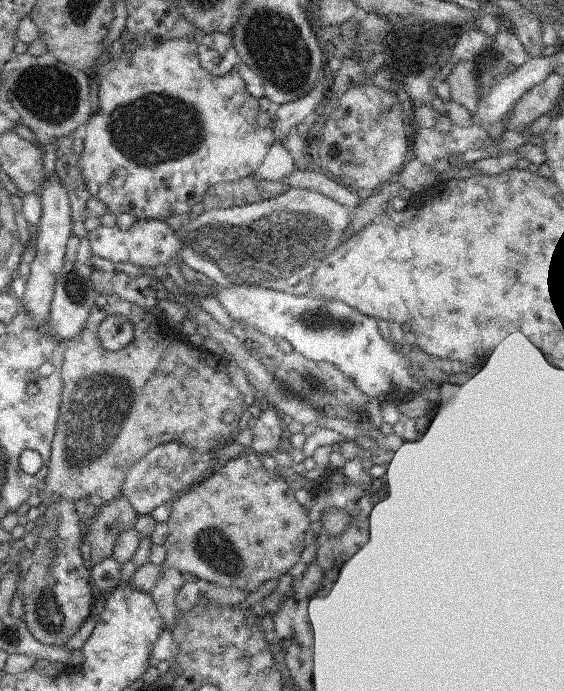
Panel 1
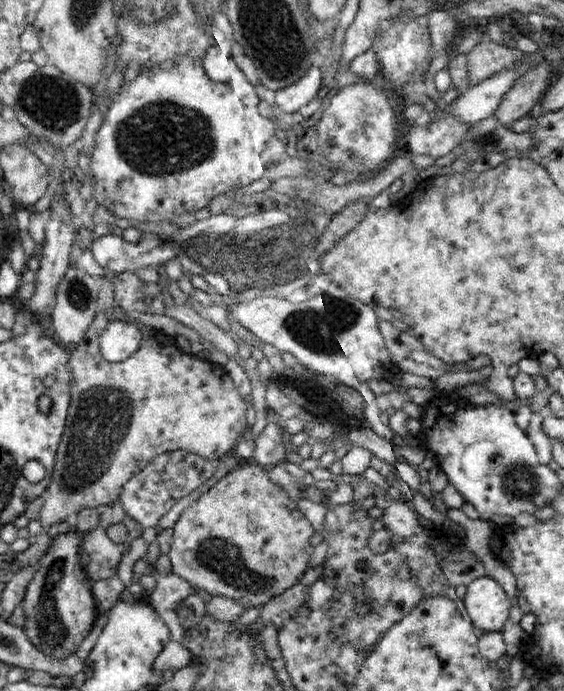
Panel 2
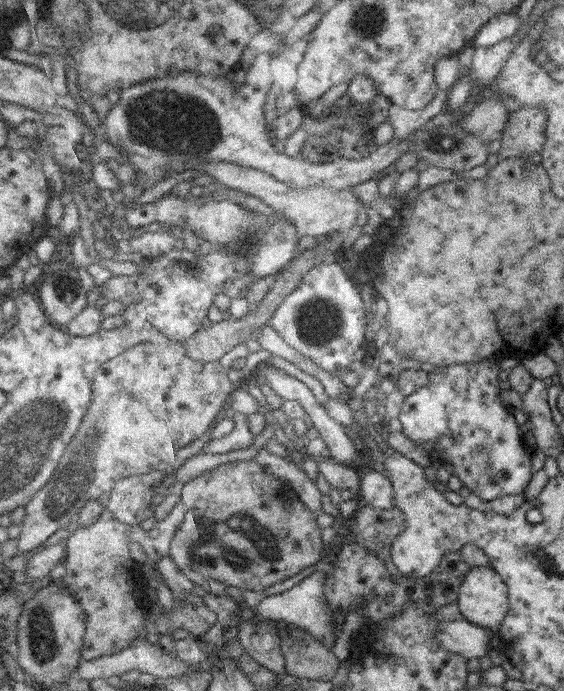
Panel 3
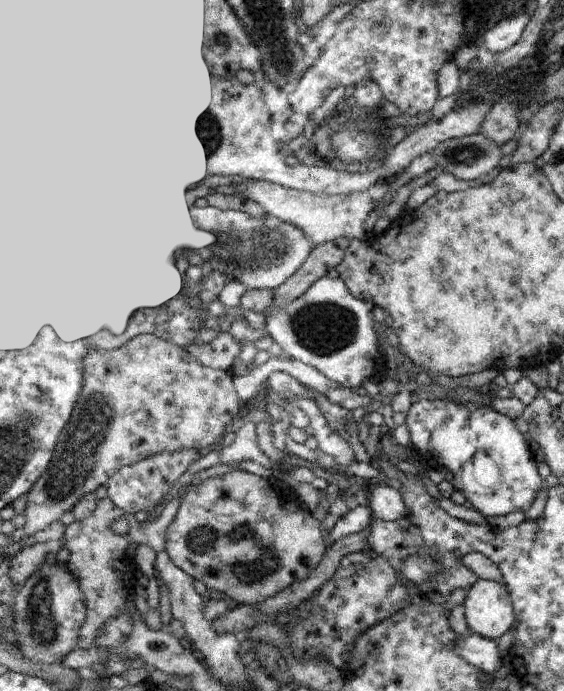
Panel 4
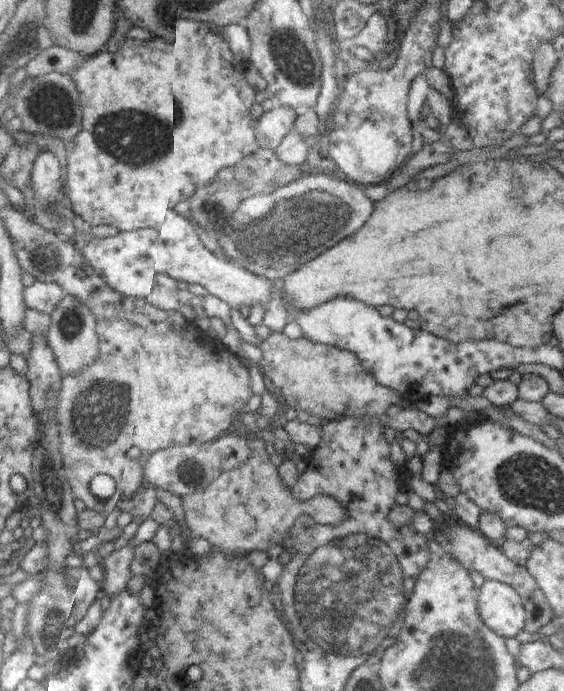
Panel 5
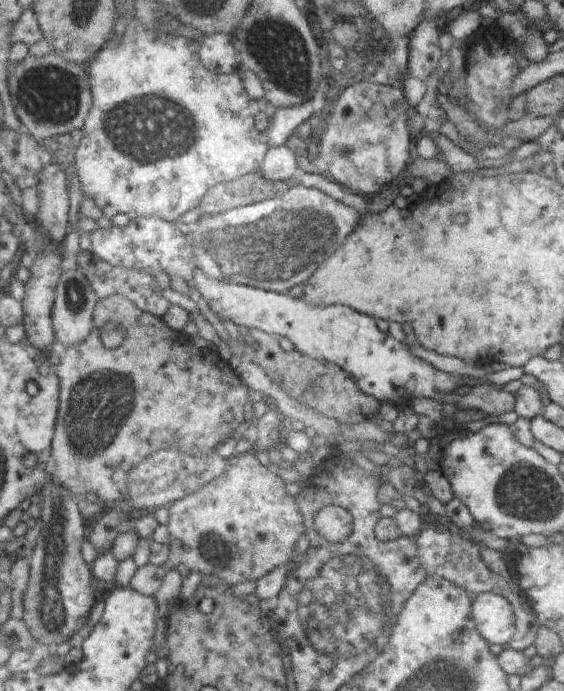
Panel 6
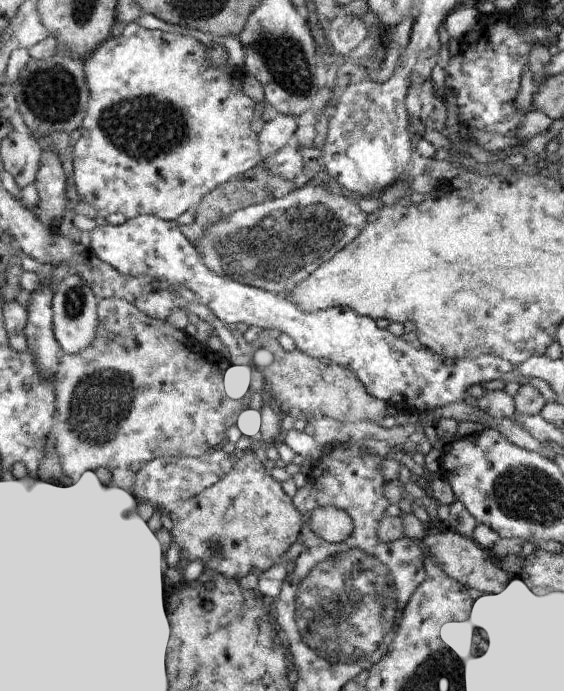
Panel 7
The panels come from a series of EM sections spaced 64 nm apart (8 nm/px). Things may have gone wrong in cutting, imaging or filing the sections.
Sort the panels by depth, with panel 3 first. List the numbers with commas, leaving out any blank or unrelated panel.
3, 4, 2, 1, 6, 7, 5

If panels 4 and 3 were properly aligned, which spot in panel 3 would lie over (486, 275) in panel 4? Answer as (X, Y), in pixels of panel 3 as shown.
(483, 265)

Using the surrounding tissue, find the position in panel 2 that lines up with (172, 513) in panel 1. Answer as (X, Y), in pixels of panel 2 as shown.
(176, 522)

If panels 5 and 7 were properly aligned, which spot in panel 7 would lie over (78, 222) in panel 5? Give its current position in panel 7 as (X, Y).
(81, 210)

